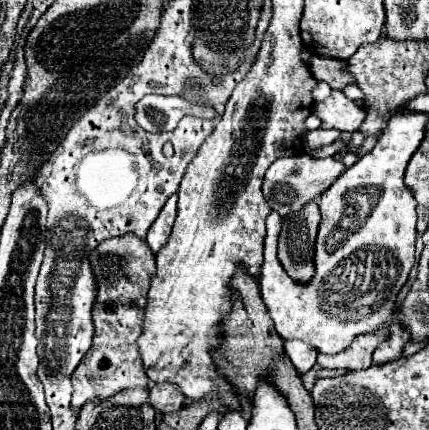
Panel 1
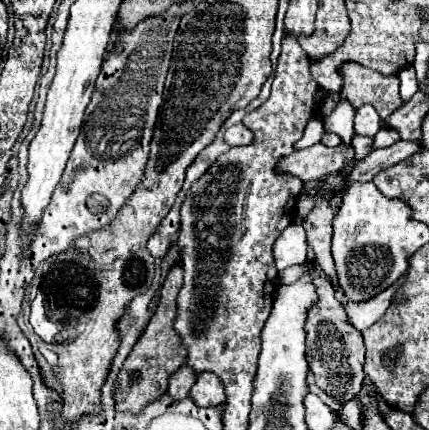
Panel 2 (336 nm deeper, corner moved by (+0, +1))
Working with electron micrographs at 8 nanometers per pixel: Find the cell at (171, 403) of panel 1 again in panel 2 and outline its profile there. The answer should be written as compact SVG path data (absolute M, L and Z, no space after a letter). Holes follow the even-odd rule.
M202 372L190 390L190 396L198 406L220 406L226 402L222 380L212 372Z

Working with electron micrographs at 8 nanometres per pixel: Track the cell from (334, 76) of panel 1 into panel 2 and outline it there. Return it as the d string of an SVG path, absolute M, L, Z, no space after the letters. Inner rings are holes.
M348 62L340 68L344 78L344 88L340 92L350 98L350 102L360 108L364 104L370 104L378 110L380 118L386 120L394 110L398 110L404 102L400 98L398 90L398 76L382 76L370 68L364 68L360 64Z

